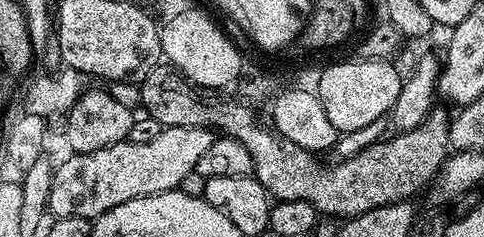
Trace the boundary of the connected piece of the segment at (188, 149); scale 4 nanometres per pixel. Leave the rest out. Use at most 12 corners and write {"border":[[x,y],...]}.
{"border":[[208,127],[76,153],[54,169],[49,210],[93,221],[177,191]]}

